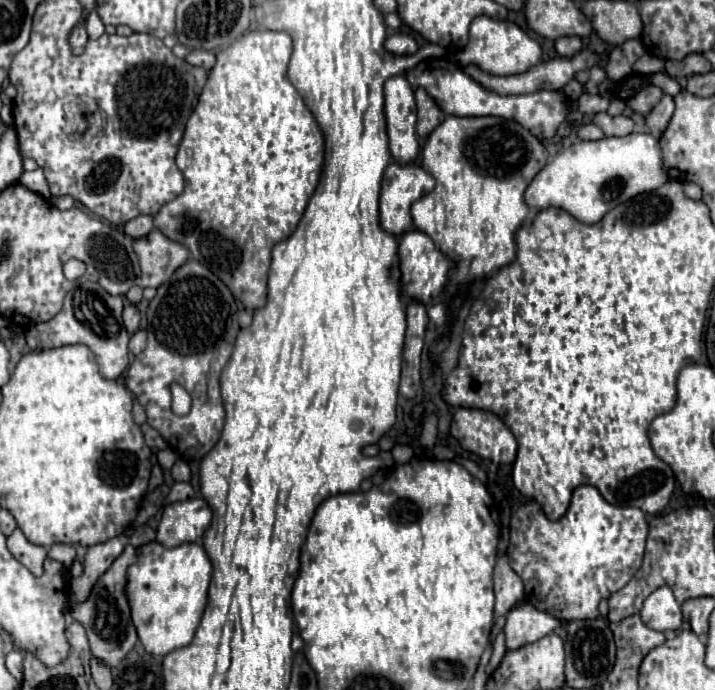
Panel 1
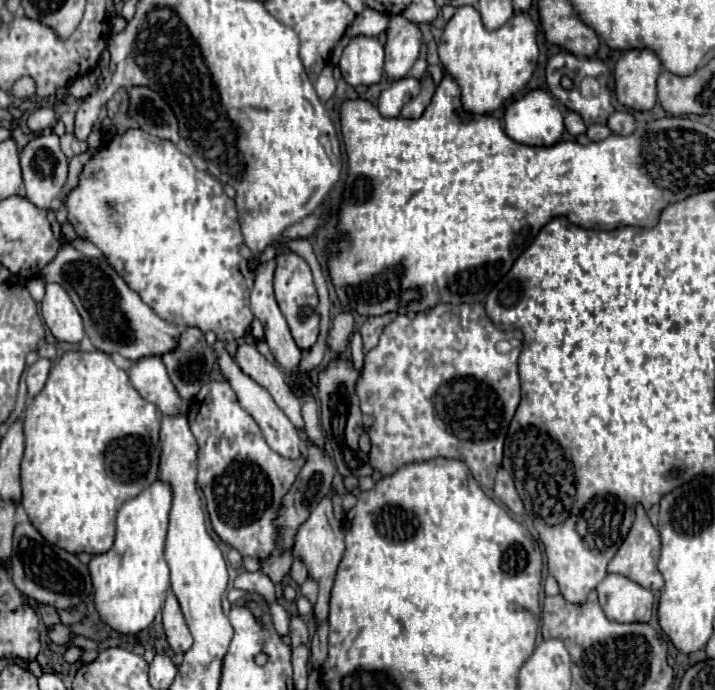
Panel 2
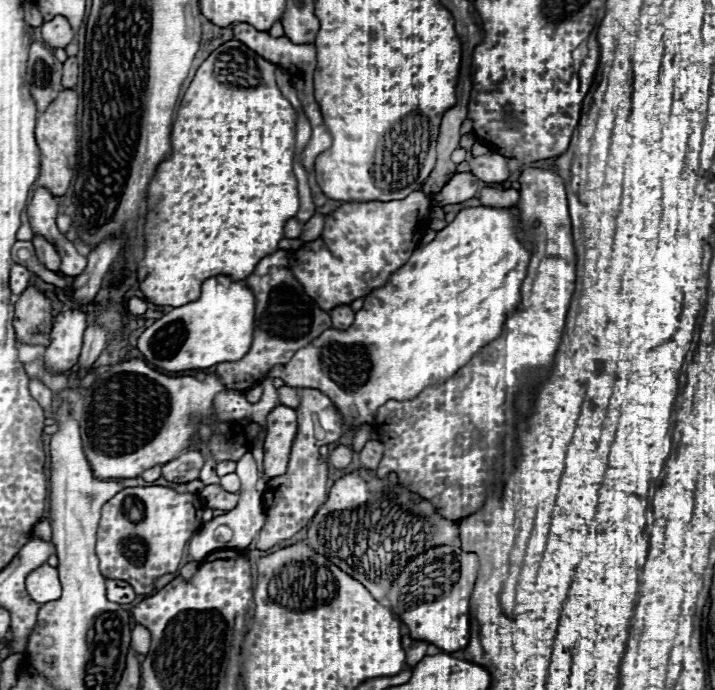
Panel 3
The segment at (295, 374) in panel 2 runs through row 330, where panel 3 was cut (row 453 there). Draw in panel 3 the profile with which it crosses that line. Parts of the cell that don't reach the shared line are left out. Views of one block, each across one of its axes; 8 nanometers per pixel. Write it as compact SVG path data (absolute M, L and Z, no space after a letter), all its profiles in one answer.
M276 406L266 416L266 440L264 440L264 472L274 478L286 472L292 442L298 434L296 410L288 406Z

